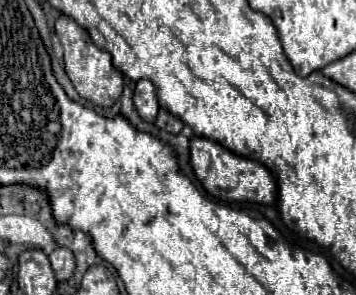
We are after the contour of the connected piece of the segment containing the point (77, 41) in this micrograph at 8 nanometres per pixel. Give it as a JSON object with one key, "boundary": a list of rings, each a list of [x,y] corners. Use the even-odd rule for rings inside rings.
{"boundary":[[[59,16],[55,20],[55,34],[59,36],[63,46],[67,76],[71,78],[79,96],[97,106],[111,106],[123,92],[123,74],[113,66],[111,54],[107,50],[97,48],[87,30],[83,30],[75,20],[71,20],[71,16]]]}

